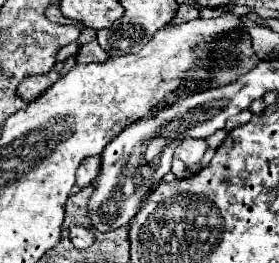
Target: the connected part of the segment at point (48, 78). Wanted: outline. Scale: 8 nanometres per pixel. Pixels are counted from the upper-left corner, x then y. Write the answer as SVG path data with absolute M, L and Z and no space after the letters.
M72 57L72 59L68 59L68 61L64 61L64 63L58 63L58 65L54 65L52 67L52 71L50 73L46 73L46 75L38 75L38 77L28 77L26 81L22 81L22 85L18 87L18 93L20 93L20 97L26 101L26 103L30 103L30 101L34 101L36 97L40 97L46 89L50 89L66 71L68 71L68 67L72 65L72 63L76 63L76 59Z

